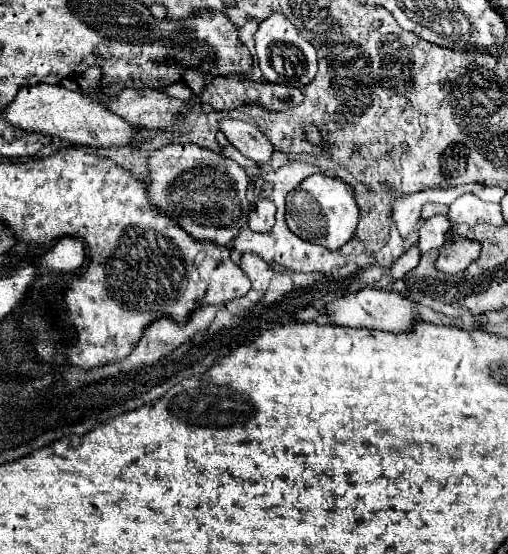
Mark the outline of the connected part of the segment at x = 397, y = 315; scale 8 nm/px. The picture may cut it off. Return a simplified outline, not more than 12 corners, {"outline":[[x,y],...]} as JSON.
{"outline":[[363,288],[325,304],[339,326],[413,332],[417,304]]}

